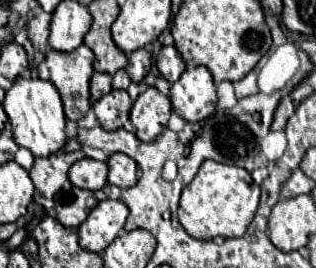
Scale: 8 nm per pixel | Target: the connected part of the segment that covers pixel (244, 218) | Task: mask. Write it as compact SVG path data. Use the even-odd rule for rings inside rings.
M205 160L189 186L181 192L179 222L185 232L199 240L213 240L215 236L233 238L243 236L259 206L259 186L245 168Z

